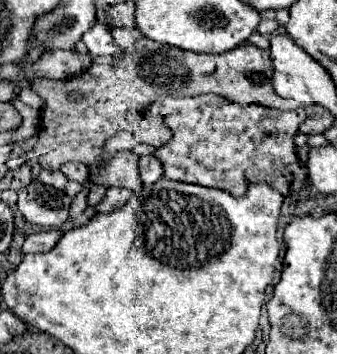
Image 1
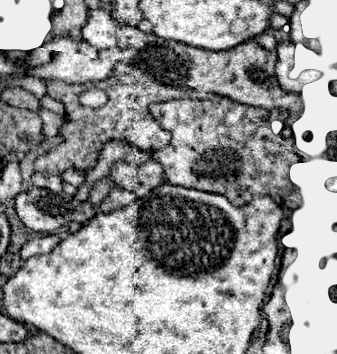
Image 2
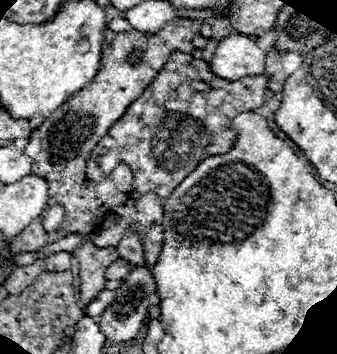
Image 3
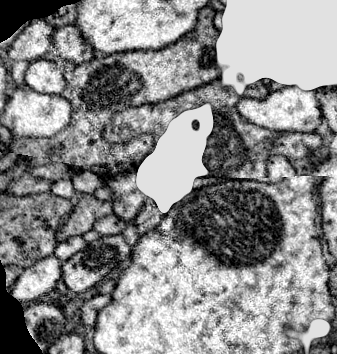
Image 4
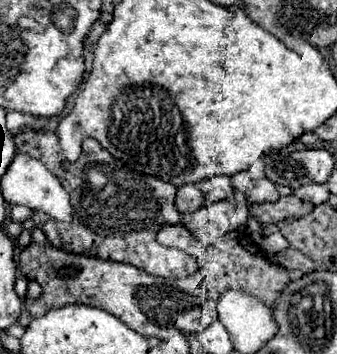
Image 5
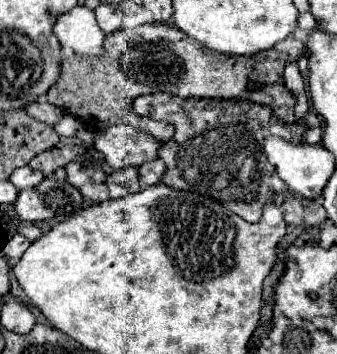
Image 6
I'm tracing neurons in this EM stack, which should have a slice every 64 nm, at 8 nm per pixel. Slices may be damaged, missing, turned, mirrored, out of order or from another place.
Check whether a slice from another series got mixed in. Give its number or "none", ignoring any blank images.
none

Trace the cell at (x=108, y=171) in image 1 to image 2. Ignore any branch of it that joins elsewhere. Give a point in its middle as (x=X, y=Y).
(x=124, y=174)

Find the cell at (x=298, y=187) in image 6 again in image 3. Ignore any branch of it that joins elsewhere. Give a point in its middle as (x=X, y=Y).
(x=238, y=56)

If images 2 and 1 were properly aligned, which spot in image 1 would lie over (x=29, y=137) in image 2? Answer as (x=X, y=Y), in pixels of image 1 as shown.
(x=11, y=135)

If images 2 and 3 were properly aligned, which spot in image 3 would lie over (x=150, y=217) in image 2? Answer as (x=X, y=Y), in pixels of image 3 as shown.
(x=186, y=230)

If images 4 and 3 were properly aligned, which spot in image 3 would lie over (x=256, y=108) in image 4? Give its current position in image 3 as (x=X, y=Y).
(x=203, y=82)

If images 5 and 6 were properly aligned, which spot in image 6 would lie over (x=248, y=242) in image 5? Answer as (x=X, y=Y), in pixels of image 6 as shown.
(x=88, y=122)

